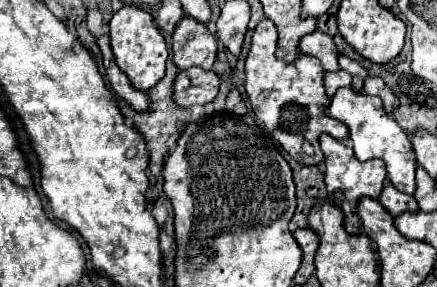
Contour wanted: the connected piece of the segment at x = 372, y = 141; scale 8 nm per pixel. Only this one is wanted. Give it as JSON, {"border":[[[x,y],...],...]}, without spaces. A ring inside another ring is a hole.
{"border":[[[345,71],[325,73],[327,95],[333,97],[337,93],[331,99],[329,115],[333,119],[339,119],[341,123],[345,123],[349,127],[349,137],[351,137],[353,151],[355,151],[357,159],[361,159],[361,161],[369,161],[373,157],[383,159],[385,165],[387,165],[387,177],[395,185],[395,189],[399,189],[407,195],[413,195],[415,193],[417,159],[415,159],[415,151],[413,151],[413,145],[411,145],[407,133],[397,125],[397,121],[393,117],[389,117],[383,111],[383,103],[381,103],[379,97],[355,93],[353,89],[349,89],[349,85],[351,85],[351,75],[349,73],[345,73]],[[339,87],[343,87],[343,89],[337,91]]]}

